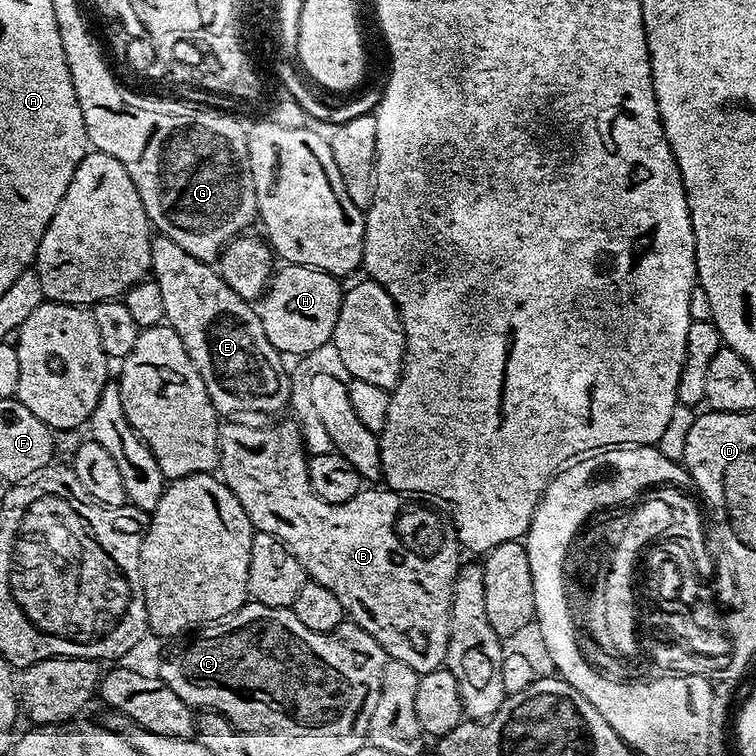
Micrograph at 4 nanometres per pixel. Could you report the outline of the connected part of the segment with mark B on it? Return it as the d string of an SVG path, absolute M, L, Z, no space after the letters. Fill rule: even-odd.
M224 422L220 426L218 472L234 498L242 502L242 510L246 510L253 529L274 534L274 538L288 545L309 577L326 586L326 590L334 590L334 594L338 594L338 602L342 602L351 623L374 637L389 658L406 662L406 666L414 666L414 670L421 674L441 667L452 629L452 591L462 567L462 545L455 535L445 535L442 546L432 556L419 556L406 550L396 533L396 520L402 511L401 493L380 486L368 486L350 498L350 502L326 502L318 498L310 486L310 456L304 453L304 436L298 425L276 424L272 432L267 432L252 424L232 423L236 422Z

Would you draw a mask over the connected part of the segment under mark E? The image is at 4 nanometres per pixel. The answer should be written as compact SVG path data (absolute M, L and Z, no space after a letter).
M159 234L153 235L152 238L152 271L158 290L162 290L162 302L166 306L164 311L164 320L178 334L178 338L182 338L182 346L186 346L186 354L190 354L190 362L194 362L194 366L198 370L198 374L202 378L202 382L208 391L208 397L212 399L212 405L216 408L217 413L224 418L232 418L235 412L276 412L288 399L292 396L292 388L288 385L288 376L284 373L284 364L282 354L270 342L270 338L266 338L266 330L262 330L262 322L260 321L260 313L249 301L242 299L235 290L225 282L223 276L211 263L194 258L190 254L186 254L186 250L182 250L182 246L178 246L178 242L174 242L168 236Z

